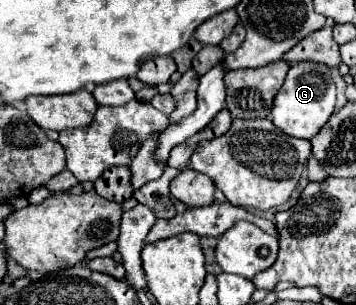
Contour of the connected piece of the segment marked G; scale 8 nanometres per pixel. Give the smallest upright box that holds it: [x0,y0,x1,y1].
[269,61,335,139]

